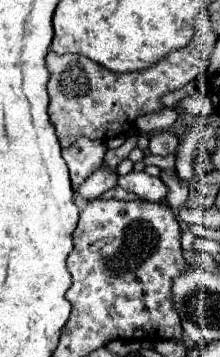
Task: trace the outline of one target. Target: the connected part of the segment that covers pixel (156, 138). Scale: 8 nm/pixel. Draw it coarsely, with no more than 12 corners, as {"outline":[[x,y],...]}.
{"outline":[[170,132],[150,136],[150,152],[174,154],[178,138]]}

